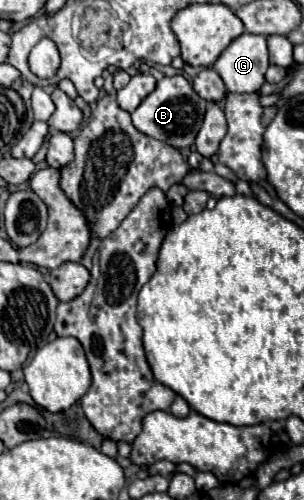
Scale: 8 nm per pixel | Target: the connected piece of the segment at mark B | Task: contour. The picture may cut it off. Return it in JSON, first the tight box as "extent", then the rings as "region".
{"extent":[132,75,206,149],"region":[[[172,75],[156,83],[156,89],[132,113],[132,123],[138,131],[142,131],[148,137],[164,141],[176,149],[184,149],[194,143],[204,113],[206,113],[206,101],[192,89],[190,81],[184,75]]]}

